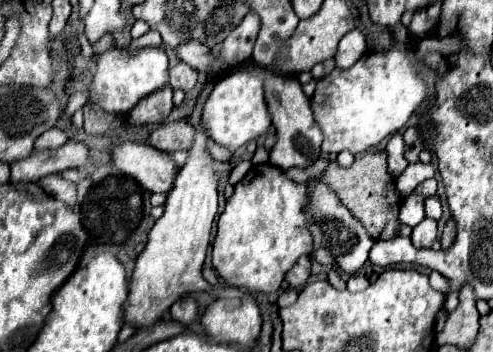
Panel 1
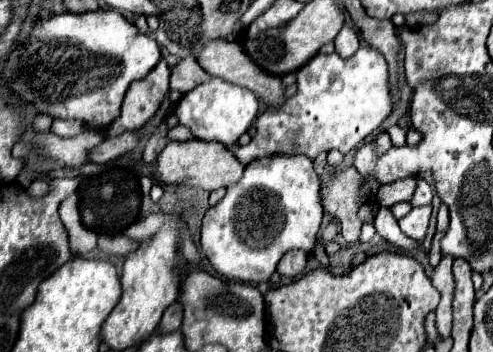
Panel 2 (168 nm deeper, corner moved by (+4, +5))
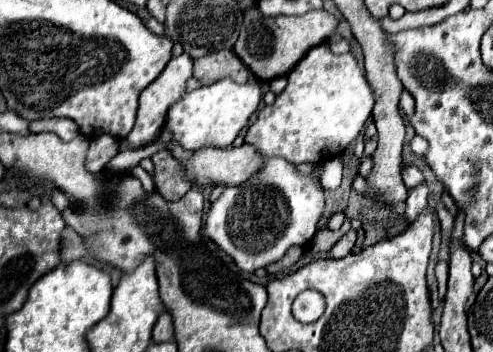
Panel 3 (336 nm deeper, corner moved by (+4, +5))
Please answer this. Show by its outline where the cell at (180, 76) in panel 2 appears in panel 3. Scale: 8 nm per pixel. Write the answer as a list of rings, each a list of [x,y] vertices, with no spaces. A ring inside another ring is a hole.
[[[230,49],[216,51],[212,55],[206,55],[194,61],[194,77],[202,85],[210,85],[224,77],[230,77],[236,83],[246,83],[248,75],[250,75],[248,67],[244,67],[244,63]]]

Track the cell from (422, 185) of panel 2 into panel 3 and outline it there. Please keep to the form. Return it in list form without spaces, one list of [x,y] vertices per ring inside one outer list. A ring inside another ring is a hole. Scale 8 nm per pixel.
[[[402,165],[402,179],[404,179],[404,185],[408,189],[412,189],[424,181],[424,175],[420,173],[420,169],[416,165]]]

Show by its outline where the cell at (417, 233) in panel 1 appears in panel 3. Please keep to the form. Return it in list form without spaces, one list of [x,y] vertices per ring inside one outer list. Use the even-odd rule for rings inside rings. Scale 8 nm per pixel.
[[[420,183],[418,187],[408,191],[408,199],[406,199],[406,217],[408,217],[408,221],[412,223],[426,205],[428,205],[428,187],[426,187],[426,183]]]

